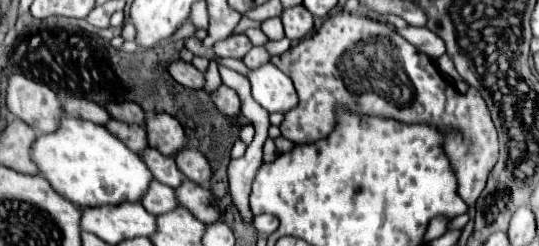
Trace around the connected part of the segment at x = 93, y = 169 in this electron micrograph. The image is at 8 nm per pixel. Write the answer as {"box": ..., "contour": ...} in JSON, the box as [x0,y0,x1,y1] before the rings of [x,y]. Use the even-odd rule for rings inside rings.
{"box":[33,116,153,208],"contour":[[[73,116],[61,120],[57,134],[37,138],[37,144],[33,144],[33,160],[63,198],[83,208],[141,202],[153,182],[153,174],[139,154],[131,152],[117,136],[105,130],[105,126]]]}

